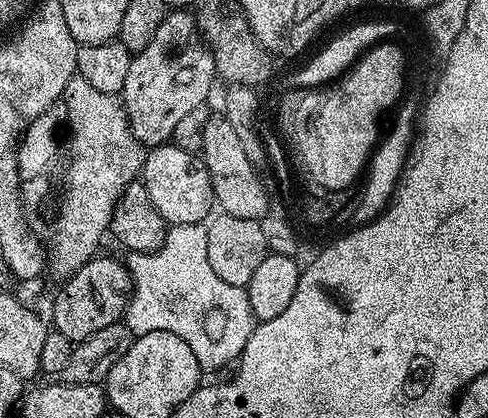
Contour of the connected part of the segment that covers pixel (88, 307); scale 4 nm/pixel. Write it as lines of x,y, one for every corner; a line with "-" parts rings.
96,255
72,276
66,277
62,281
63,289
55,296
50,316
53,328
65,334
72,342
89,338
110,324
120,323
127,310
127,302
131,298
131,273
122,259
113,260
103,255

